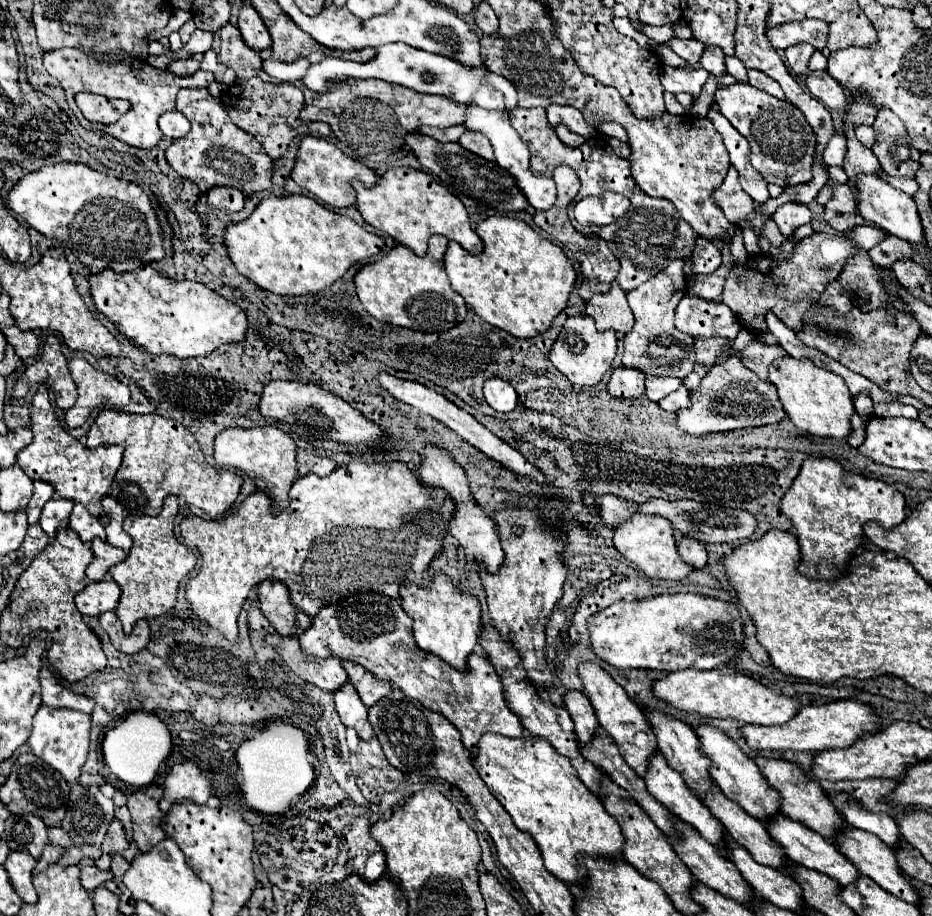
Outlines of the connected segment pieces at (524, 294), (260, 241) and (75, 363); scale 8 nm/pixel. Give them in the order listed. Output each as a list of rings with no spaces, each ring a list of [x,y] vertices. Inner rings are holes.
[[[488,217],[476,225],[476,233],[484,241],[480,255],[470,255],[458,243],[450,243],[446,249],[444,265],[452,289],[464,297],[478,317],[518,339],[548,331],[566,307],[576,283],[576,271],[564,251],[524,221],[512,217]]]
[[[304,195],[266,197],[254,213],[226,227],[226,247],[236,269],[274,295],[308,295],[338,281],[362,259],[376,257],[384,239]]]
[[[72,359],[68,363],[68,369],[72,373],[72,379],[78,387],[78,399],[72,409],[66,411],[64,421],[68,427],[80,427],[92,413],[92,409],[104,407],[118,409],[128,405],[130,391],[124,383],[120,383],[116,377],[96,371],[86,359]]]

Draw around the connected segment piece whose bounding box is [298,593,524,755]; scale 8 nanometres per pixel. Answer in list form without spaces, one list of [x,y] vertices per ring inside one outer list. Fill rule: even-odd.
[[[358,593],[322,607],[320,613],[312,617],[312,627],[298,635],[298,641],[306,655],[318,659],[338,657],[342,661],[358,663],[376,679],[400,687],[426,709],[444,715],[462,733],[462,743],[474,755],[484,733],[524,737],[520,717],[516,717],[516,713],[506,705],[502,681],[498,679],[492,663],[484,655],[472,653],[468,657],[470,671],[464,675],[438,657],[424,653],[414,641],[412,619],[404,613],[402,605],[388,595]]]

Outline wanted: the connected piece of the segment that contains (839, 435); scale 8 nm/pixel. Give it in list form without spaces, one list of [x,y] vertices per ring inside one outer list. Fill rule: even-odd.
[[[784,357],[772,363],[768,379],[776,385],[784,411],[796,429],[810,435],[836,439],[846,439],[848,433],[852,433],[852,417],[856,415],[856,407],[852,401],[852,393],[848,391],[842,377],[834,375],[828,369],[816,367],[808,359]]]

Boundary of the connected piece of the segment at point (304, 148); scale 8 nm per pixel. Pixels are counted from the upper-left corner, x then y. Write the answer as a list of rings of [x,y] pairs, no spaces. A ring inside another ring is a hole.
[[[312,135],[304,137],[300,143],[296,165],[292,169],[292,179],[330,207],[354,207],[356,205],[356,193],[354,193],[354,187],[350,185],[352,179],[362,181],[366,187],[376,185],[376,173],[368,169],[362,161],[352,159],[350,155],[340,151],[334,143],[320,139],[320,137],[312,137]]]

